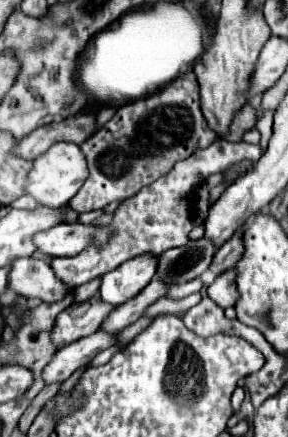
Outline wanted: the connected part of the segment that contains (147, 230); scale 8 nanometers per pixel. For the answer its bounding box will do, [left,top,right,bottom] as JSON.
[51,138,261,288]

